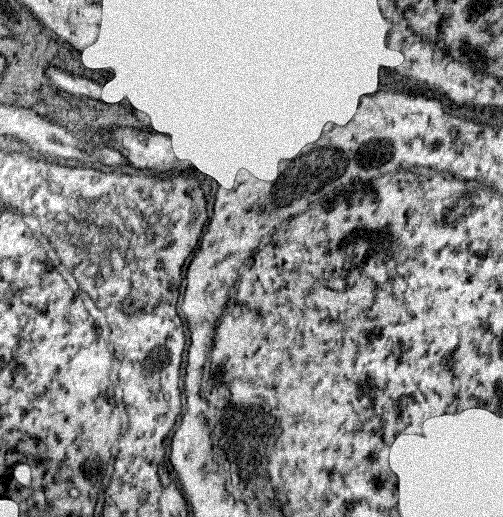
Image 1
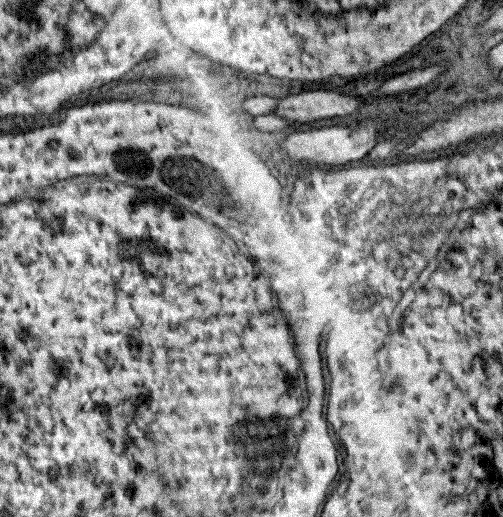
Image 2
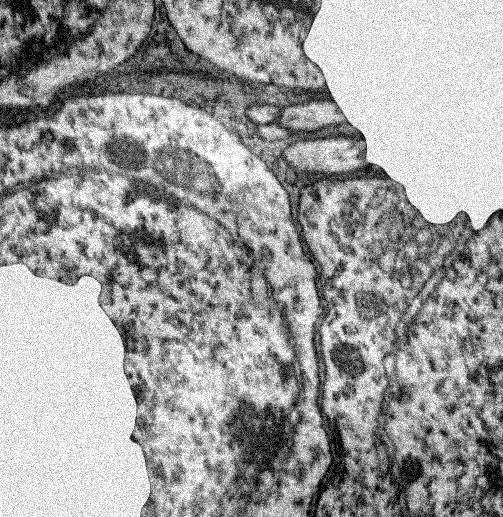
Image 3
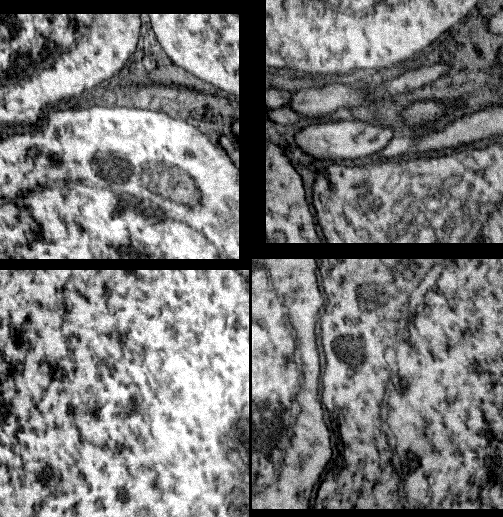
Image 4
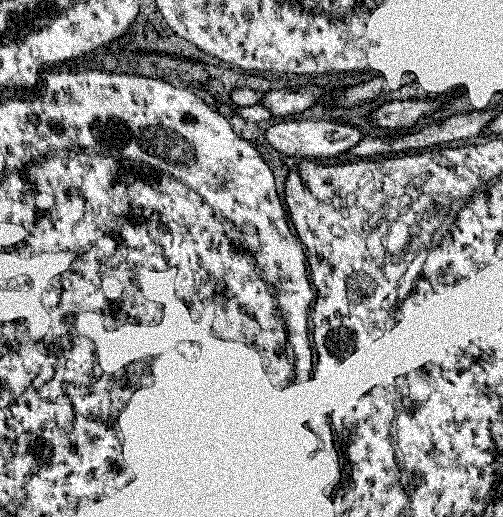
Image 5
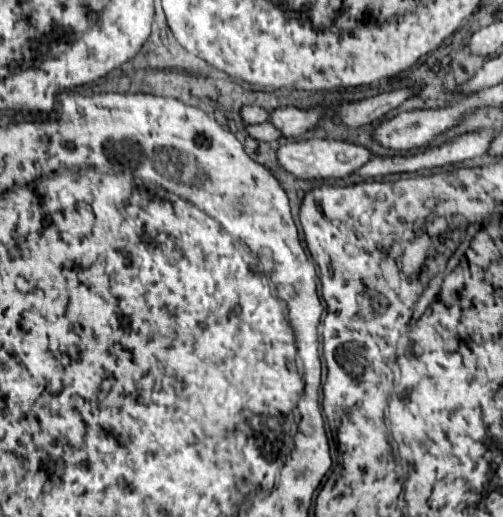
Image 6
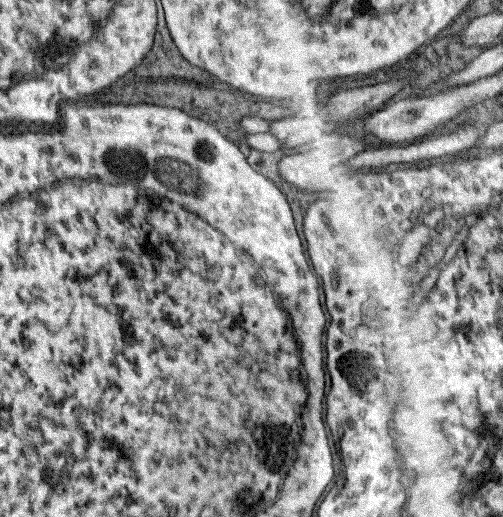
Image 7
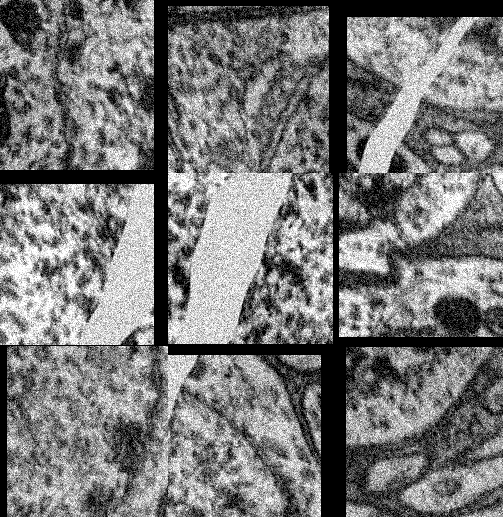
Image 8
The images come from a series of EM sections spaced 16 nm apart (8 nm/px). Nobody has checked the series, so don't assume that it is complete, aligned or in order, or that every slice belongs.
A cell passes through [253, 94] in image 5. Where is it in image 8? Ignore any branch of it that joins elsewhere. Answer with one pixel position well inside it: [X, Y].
[437, 138]

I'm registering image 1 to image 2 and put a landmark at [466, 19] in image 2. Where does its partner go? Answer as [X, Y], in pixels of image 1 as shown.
[31, 28]

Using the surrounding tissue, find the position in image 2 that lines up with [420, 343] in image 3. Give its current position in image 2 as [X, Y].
[415, 334]

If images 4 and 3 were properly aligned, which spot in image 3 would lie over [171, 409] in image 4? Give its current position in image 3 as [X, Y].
[174, 398]

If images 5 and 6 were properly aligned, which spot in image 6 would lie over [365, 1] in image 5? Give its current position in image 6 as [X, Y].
[373, 14]

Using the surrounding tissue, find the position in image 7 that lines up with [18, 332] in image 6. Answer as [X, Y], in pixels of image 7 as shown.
[21, 343]

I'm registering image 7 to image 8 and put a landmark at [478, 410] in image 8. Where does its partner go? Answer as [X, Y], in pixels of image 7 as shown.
[451, 45]

